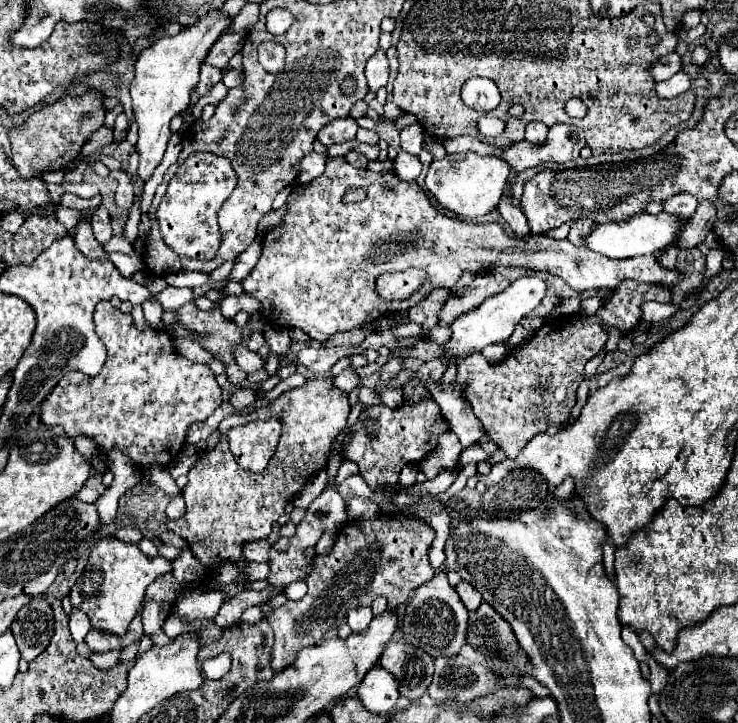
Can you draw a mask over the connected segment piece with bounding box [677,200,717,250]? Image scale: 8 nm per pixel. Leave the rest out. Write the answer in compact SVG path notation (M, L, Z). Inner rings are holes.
M703 200L699 202L695 216L685 224L679 240L677 240L677 248L679 250L687 250L687 248L695 248L703 242L705 234L713 228L713 220L717 220L717 208L713 202Z

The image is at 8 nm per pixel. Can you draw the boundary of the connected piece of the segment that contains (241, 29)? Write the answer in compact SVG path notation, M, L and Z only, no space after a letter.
M247 4L235 18L233 18L233 26L231 30L245 36L257 22L257 16L259 16L259 6L257 4Z

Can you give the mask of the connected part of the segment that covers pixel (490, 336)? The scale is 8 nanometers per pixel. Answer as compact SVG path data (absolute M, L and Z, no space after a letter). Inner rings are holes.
M521 276L517 278L513 284L509 284L503 292L487 298L477 310L467 312L463 316L459 316L453 324L451 324L451 340L447 344L443 344L445 348L445 356L455 356L457 360L463 360L465 356L473 354L473 352L481 352L487 344L497 344L507 340L515 326L521 322L523 316L527 316L533 308L539 306L539 302L545 298L547 294L547 284L545 280L537 278L537 276Z

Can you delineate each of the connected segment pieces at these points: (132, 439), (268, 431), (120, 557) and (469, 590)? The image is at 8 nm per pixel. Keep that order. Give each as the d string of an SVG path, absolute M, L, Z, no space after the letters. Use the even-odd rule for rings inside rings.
M99 302L95 308L95 332L107 346L107 362L103 370L95 378L83 376L81 372L65 374L65 378L57 384L57 388L53 388L53 392L41 404L41 422L45 426L63 426L63 430L71 438L79 434L93 436L97 440L99 454L109 454L109 450L119 448L141 470L147 470L153 464L167 466L181 452L187 428L197 420L209 418L215 412L215 408L219 408L223 390L217 384L215 374L205 364L175 354L173 338L169 332L153 328L139 332L133 326L131 314L115 310L109 302Z
M277 418L255 420L237 428L231 428L229 446L237 464L245 470L263 472L281 438L281 422Z
M111 534L101 538L93 546L83 574L71 588L71 604L89 614L93 628L123 636L127 632L129 622L141 608L141 600L145 596L147 586L167 572L171 572L171 562L167 558L147 558L137 548L137 544L123 542Z
M459 582L459 584L455 586L455 590L457 590L459 598L463 600L463 604L465 604L465 608L467 608L469 612L473 612L473 610L477 610L477 608L481 606L483 598L481 598L481 594L479 594L469 582Z

